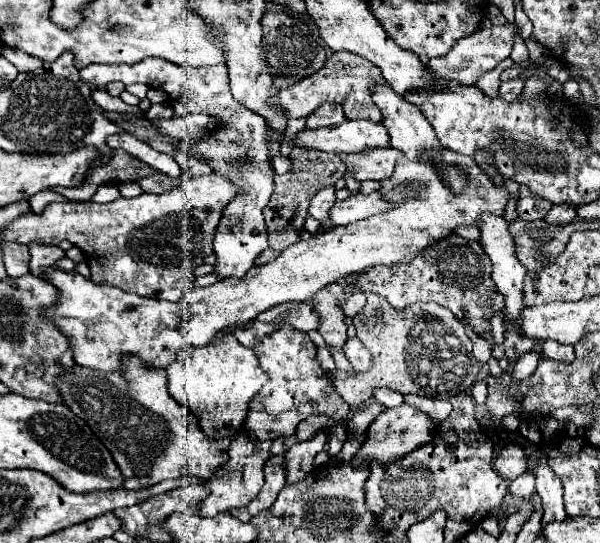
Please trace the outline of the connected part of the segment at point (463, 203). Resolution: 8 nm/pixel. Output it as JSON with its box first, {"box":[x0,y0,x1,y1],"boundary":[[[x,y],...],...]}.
{"box":[44,150,508,372],"boundary":[[[444,150],[444,162],[460,162],[460,166],[464,166],[464,170],[468,170],[468,176],[472,178],[472,186],[468,190],[464,190],[464,194],[460,194],[460,196],[448,194],[448,190],[444,190],[440,178],[436,178],[436,170],[432,170],[432,166],[428,166],[428,162],[426,164],[412,162],[412,160],[404,158],[404,154],[402,154],[392,178],[388,178],[388,182],[382,182],[384,196],[398,208],[392,208],[384,214],[378,214],[378,216],[372,216],[372,218],[348,224],[348,226],[336,226],[336,228],[324,230],[308,240],[300,240],[296,246],[290,246],[288,250],[284,250],[276,260],[248,270],[248,274],[244,278],[240,278],[240,280],[238,278],[224,278],[212,286],[194,288],[194,290],[186,292],[180,302],[164,302],[164,300],[152,300],[152,298],[128,294],[116,286],[94,284],[92,280],[86,280],[78,272],[60,272],[56,268],[48,268],[48,270],[44,270],[44,274],[46,274],[44,278],[50,284],[54,284],[60,292],[60,300],[56,302],[56,306],[48,308],[48,318],[52,318],[52,322],[56,322],[56,326],[62,326],[64,334],[70,334],[68,338],[72,342],[76,342],[76,364],[80,364],[80,366],[88,366],[88,368],[100,370],[100,372],[120,372],[122,358],[136,356],[140,362],[148,364],[150,368],[166,368],[178,356],[178,350],[182,350],[186,346],[208,346],[216,338],[216,334],[222,332],[224,328],[248,324],[260,312],[264,312],[272,306],[278,306],[284,302],[306,302],[312,298],[312,294],[316,294],[326,284],[332,284],[348,274],[356,276],[376,264],[390,266],[396,262],[410,262],[412,256],[420,254],[420,250],[424,250],[428,244],[452,234],[452,230],[456,226],[460,226],[460,224],[478,226],[482,212],[494,212],[494,214],[504,216],[504,206],[508,202],[508,190],[496,188],[490,182],[490,178],[478,168],[474,158],[464,158],[456,152]]]}

